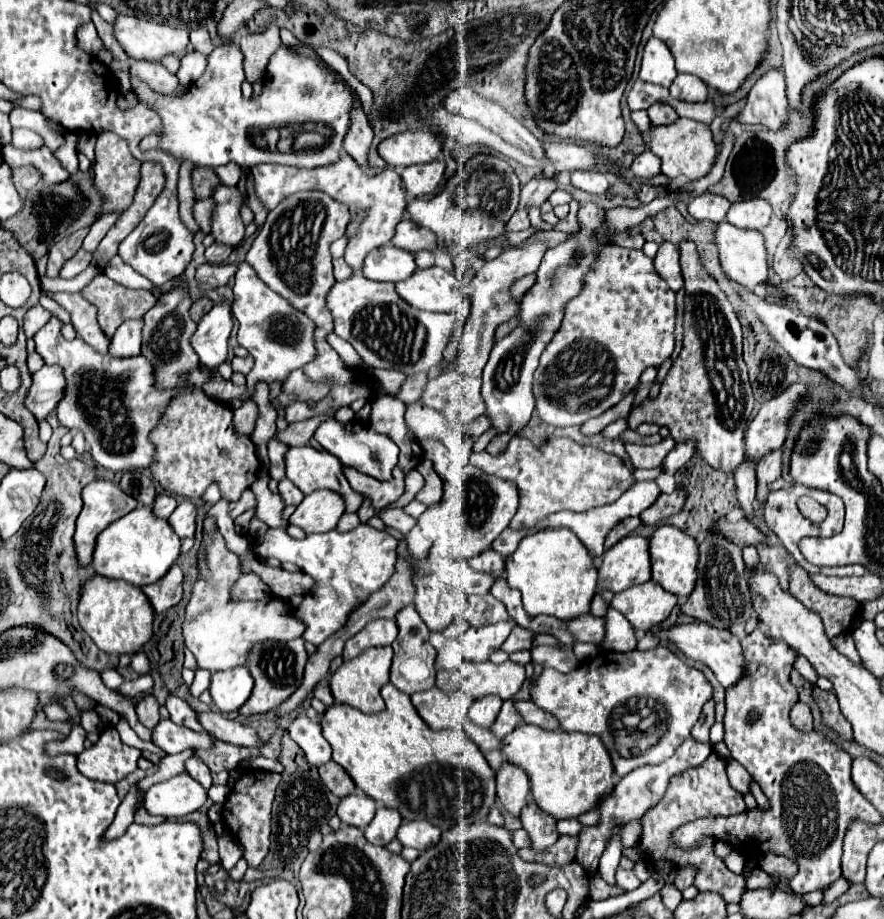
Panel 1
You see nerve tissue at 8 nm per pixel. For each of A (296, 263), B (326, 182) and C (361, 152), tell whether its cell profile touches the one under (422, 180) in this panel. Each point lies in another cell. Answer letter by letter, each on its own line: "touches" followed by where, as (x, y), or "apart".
A: apart
B: touches (403, 185)
C: apart

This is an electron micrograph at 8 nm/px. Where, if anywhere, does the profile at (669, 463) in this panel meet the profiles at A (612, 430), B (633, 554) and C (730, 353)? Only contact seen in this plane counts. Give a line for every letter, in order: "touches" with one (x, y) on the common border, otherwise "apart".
A: apart
B: apart
C: touches (690, 438)

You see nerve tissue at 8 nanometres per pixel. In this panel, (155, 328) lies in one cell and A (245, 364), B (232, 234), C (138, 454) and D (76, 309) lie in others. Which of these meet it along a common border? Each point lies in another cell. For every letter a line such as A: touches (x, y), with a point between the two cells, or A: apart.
A: apart
B: apart
C: touches (156, 378)
D: apart

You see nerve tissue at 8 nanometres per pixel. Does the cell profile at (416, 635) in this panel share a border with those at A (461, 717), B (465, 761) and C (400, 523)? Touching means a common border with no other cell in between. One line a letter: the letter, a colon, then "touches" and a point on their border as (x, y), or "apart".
A: touches (421, 691)
B: touches (399, 689)
C: apart

